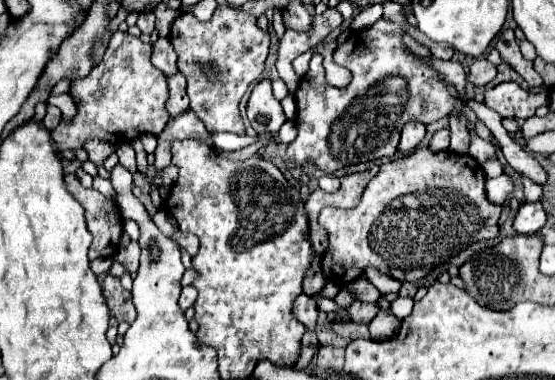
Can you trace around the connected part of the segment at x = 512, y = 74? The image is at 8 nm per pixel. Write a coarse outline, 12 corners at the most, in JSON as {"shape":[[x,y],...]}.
{"shape":[[501,63],[497,77],[487,85],[487,89],[499,85],[501,81],[515,81],[521,89],[529,91],[525,79],[521,79],[511,65]]}

